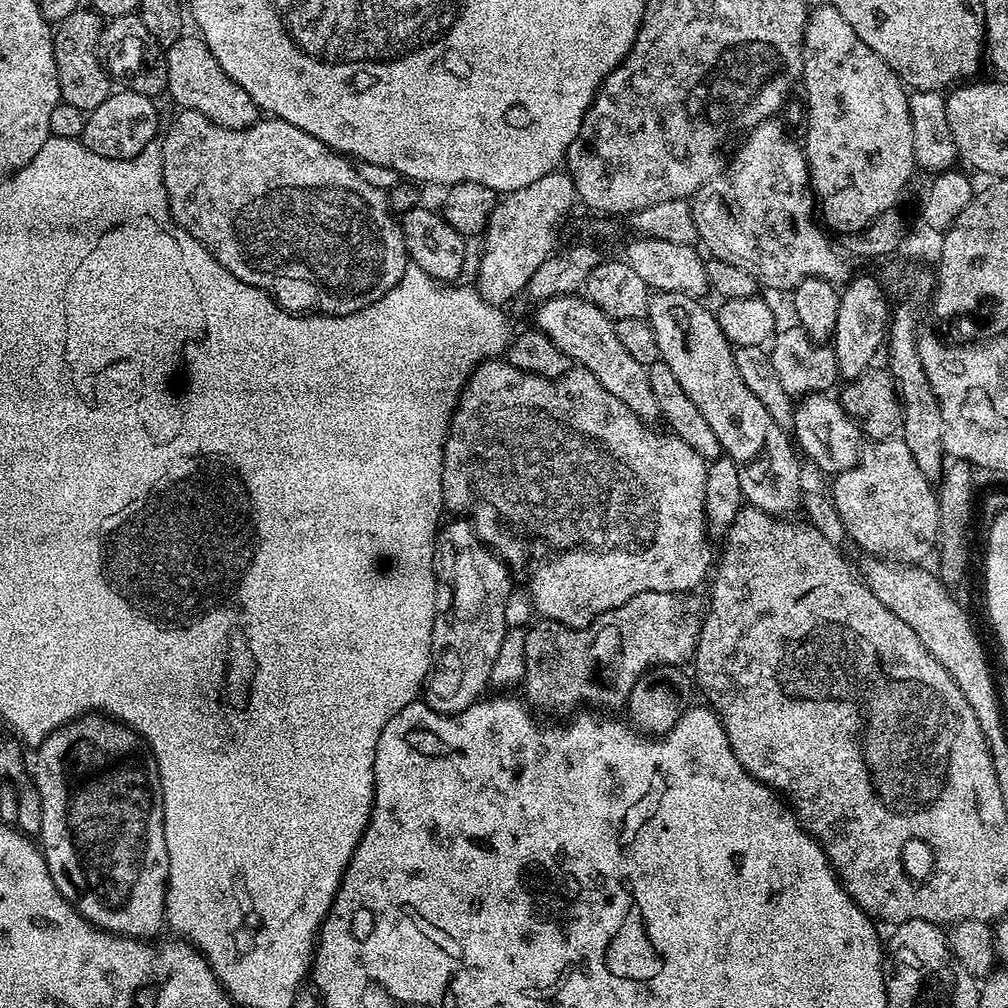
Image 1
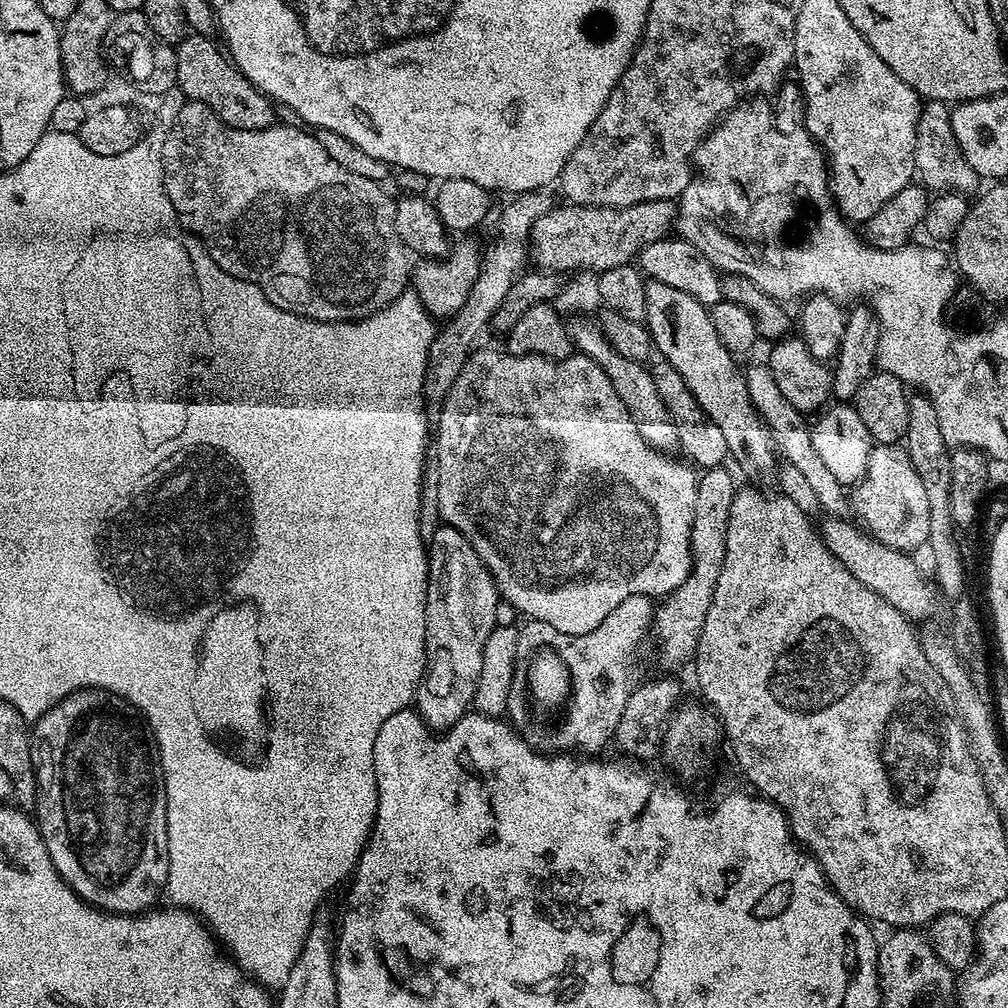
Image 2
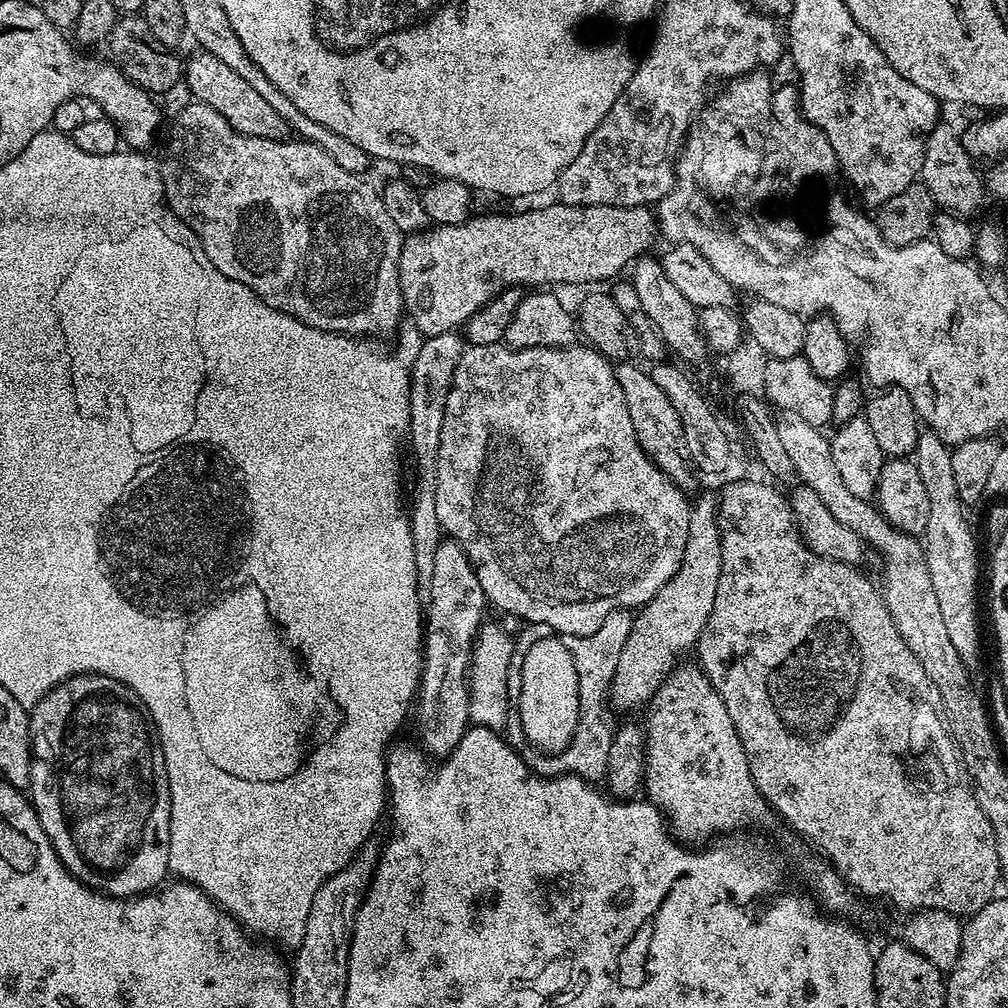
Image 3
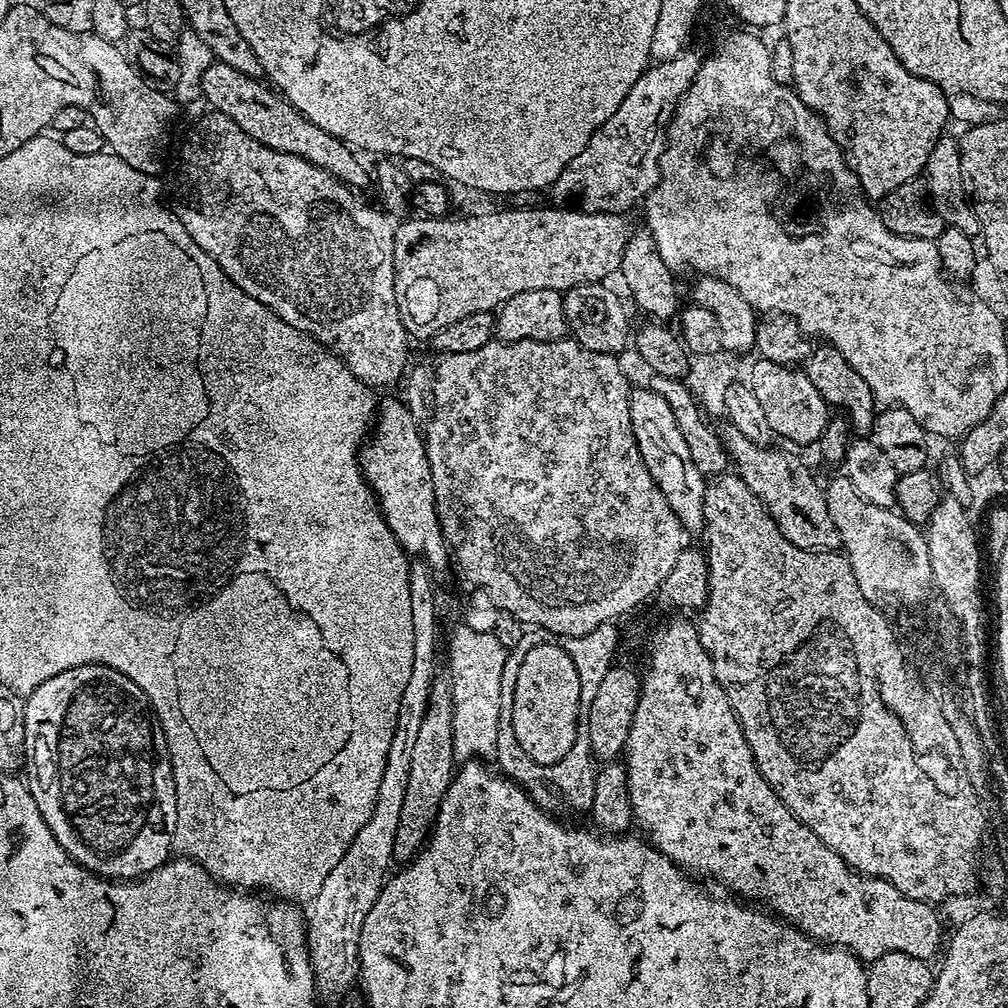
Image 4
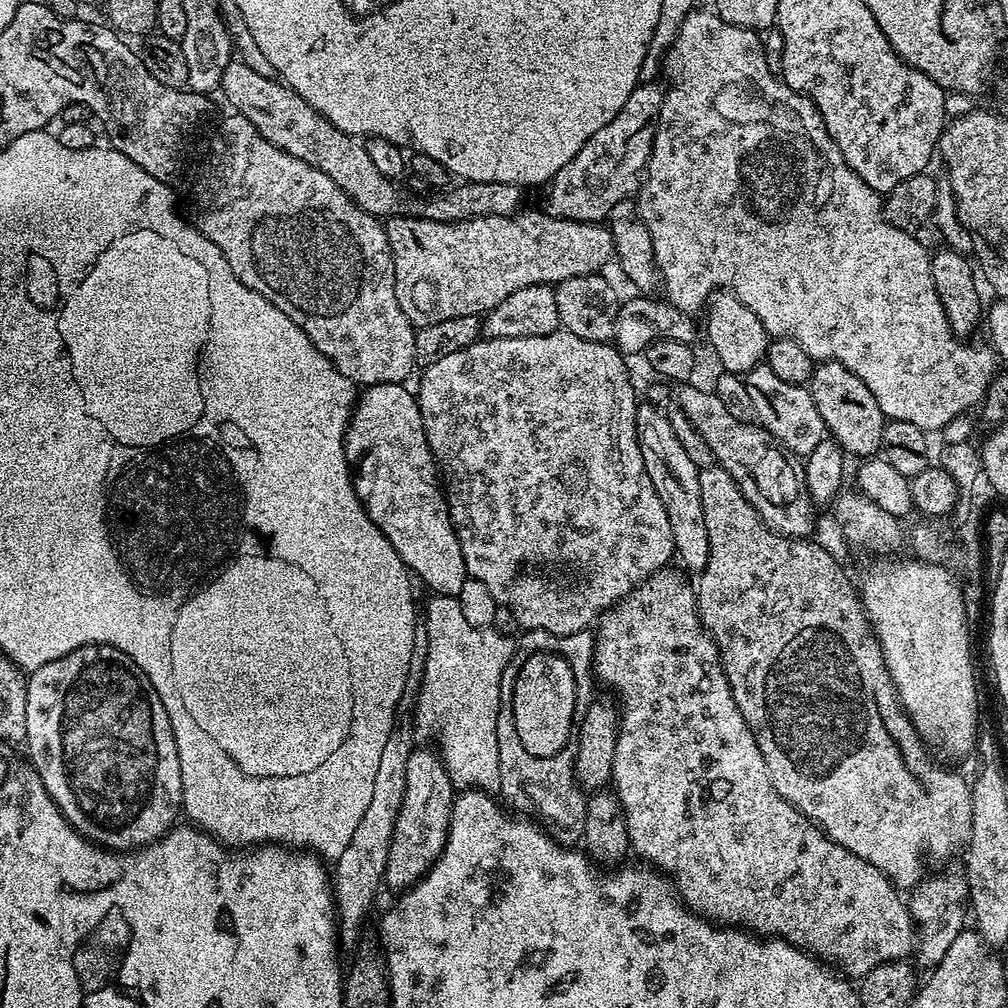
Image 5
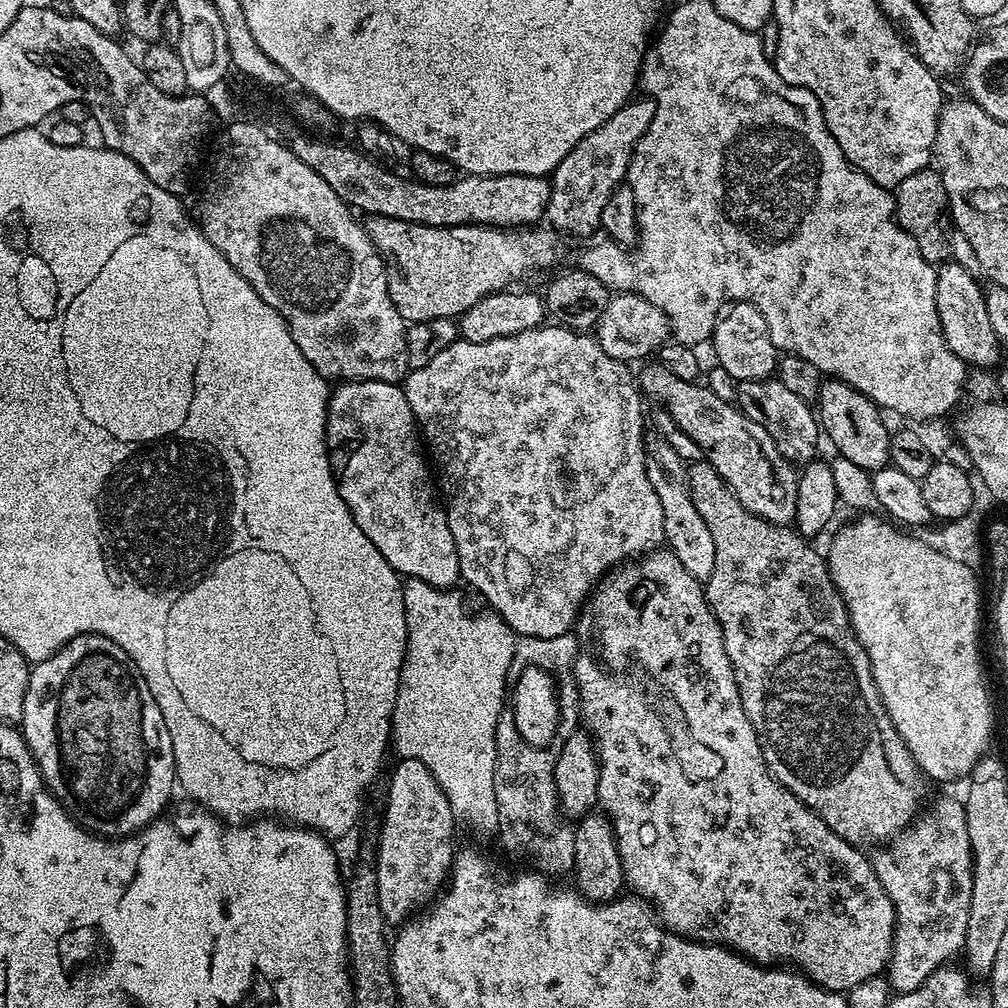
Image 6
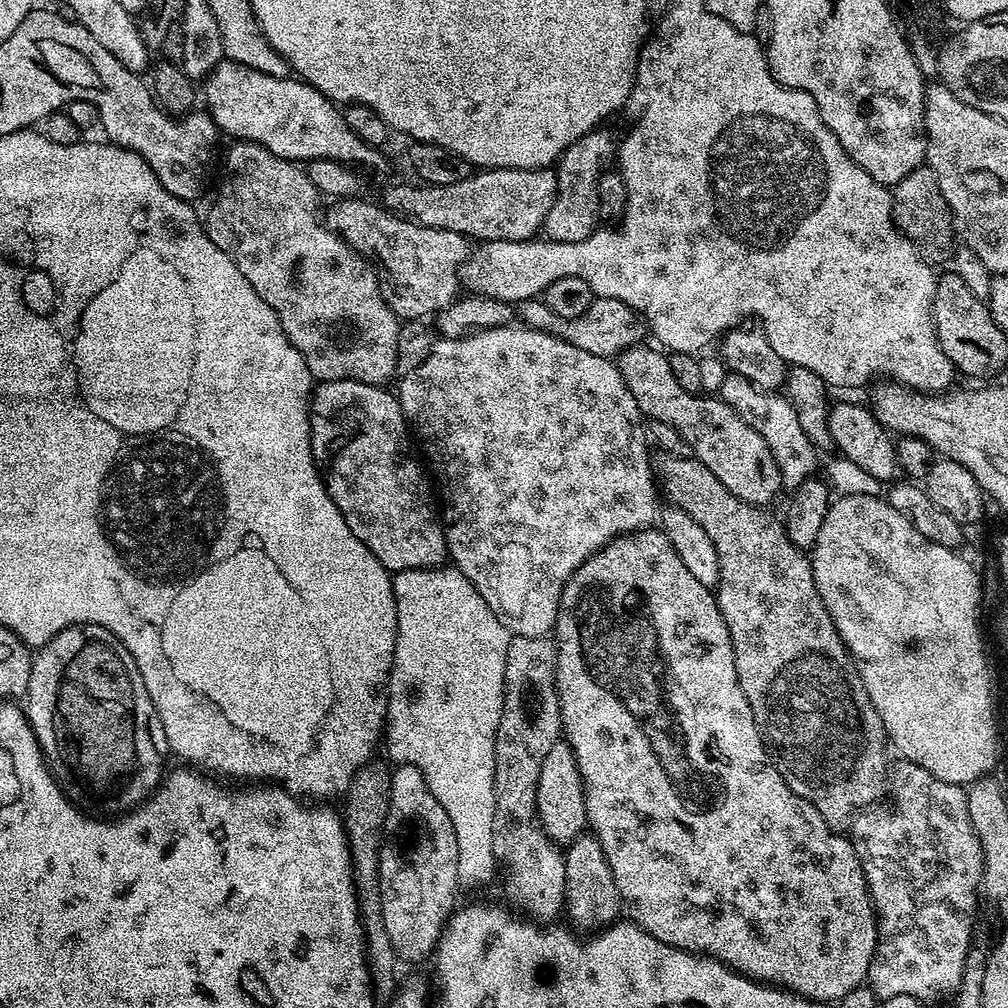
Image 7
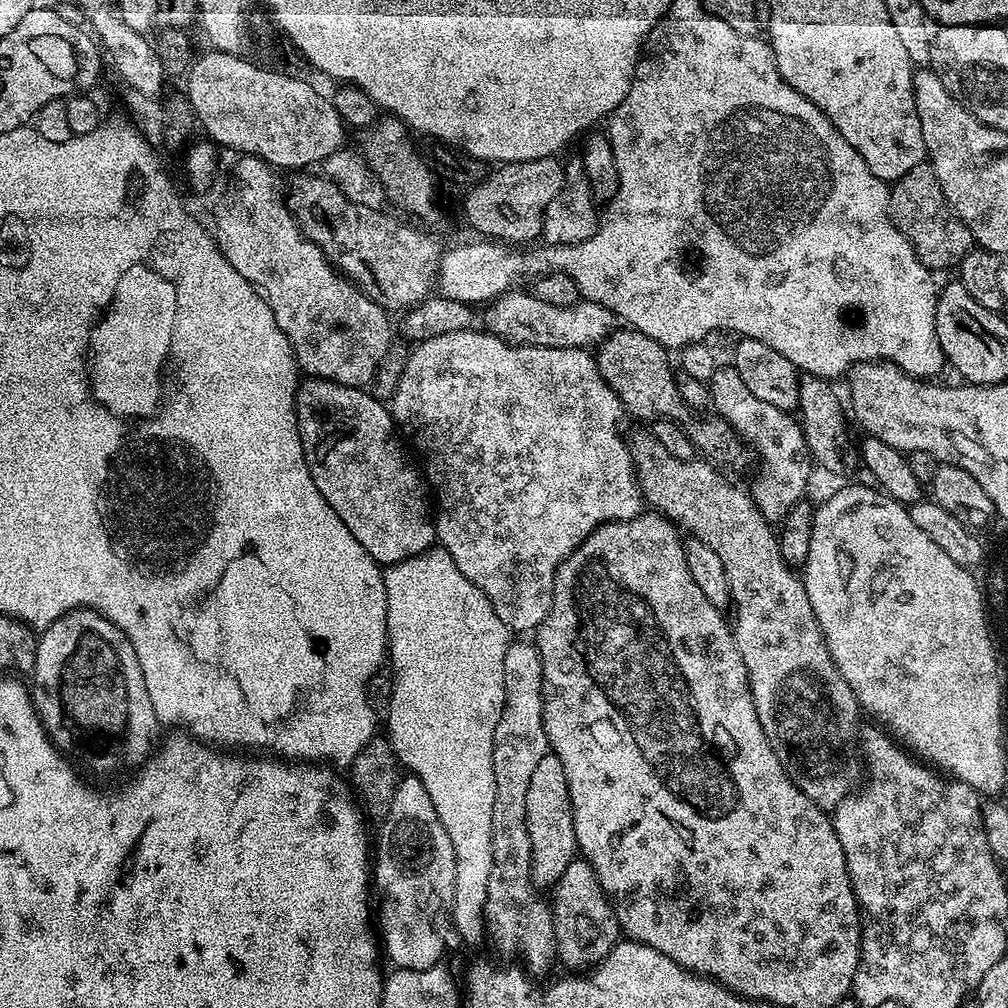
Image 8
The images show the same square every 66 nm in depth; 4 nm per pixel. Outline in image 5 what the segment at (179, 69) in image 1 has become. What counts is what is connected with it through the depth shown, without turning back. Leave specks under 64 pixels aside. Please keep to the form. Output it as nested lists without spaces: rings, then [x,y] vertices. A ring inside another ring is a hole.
[[[231,62],[224,68],[219,91],[224,91],[228,104],[237,116],[245,116],[274,146],[302,158],[306,166],[314,166],[334,182],[362,210],[377,218],[394,216],[417,216],[434,222],[458,222],[479,216],[511,216],[521,207],[521,185],[506,182],[460,182],[447,190],[436,190],[432,196],[411,196],[403,192],[399,183],[386,178],[375,168],[370,154],[366,154],[363,143],[357,142],[350,134],[338,130],[321,116],[314,106],[307,104],[293,88],[285,86],[279,79],[262,77],[241,62]]]

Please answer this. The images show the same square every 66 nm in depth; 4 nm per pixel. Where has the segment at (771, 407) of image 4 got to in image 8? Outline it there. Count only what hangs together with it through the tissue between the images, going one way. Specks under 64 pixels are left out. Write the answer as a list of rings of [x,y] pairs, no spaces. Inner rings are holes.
[[[731,366],[717,367],[707,385],[715,415],[725,420],[755,455],[756,452],[760,455],[760,473],[750,487],[752,501],[768,521],[782,521],[794,505],[805,499],[804,491],[814,469],[813,456],[808,452],[797,417],[792,412],[778,410],[778,406],[770,406],[770,402],[762,402],[762,398],[756,397],[746,382],[742,382],[742,374]]]

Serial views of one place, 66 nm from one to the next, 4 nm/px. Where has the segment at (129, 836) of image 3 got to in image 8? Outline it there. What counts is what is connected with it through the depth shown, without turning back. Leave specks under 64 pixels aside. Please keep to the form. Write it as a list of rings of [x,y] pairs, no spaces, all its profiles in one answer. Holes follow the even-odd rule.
[[[93,608],[70,610],[39,633],[36,661],[30,673],[30,691],[48,739],[81,769],[89,768],[96,776],[131,773],[152,755],[157,743],[158,721],[150,694],[146,694],[146,678],[142,678],[138,654],[134,654],[130,638]]]

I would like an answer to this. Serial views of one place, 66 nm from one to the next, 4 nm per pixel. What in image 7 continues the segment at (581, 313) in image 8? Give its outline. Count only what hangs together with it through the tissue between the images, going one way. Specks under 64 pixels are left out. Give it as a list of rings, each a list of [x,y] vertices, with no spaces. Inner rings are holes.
[[[601,296],[593,299],[590,310],[578,318],[562,318],[555,316],[543,299],[523,301],[518,308],[518,316],[529,328],[538,332],[550,332],[554,336],[561,336],[566,342],[578,346],[580,350],[587,350],[590,354],[607,356],[609,358],[619,357],[621,352],[628,348],[637,347],[643,334],[646,332],[643,321],[636,315],[634,309],[626,306],[626,302],[618,302],[616,298]]]

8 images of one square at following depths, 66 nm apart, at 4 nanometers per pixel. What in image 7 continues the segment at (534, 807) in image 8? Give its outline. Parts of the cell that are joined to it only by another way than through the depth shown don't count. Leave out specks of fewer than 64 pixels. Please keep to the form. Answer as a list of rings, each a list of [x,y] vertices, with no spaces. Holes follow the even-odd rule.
[[[567,742],[554,743],[550,750],[546,750],[546,758],[542,760],[542,770],[538,774],[536,815],[540,817],[540,826],[544,833],[561,846],[571,844],[585,831],[588,819],[584,783],[580,777],[574,750]]]

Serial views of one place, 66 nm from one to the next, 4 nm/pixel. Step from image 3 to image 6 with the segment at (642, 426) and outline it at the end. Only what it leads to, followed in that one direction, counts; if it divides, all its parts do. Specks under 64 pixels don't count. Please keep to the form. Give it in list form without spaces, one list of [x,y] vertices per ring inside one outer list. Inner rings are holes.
[[[659,436],[653,438],[645,443],[647,476],[662,505],[665,543],[690,574],[706,582],[714,570],[714,538],[689,494],[687,463],[676,454],[668,441]]]

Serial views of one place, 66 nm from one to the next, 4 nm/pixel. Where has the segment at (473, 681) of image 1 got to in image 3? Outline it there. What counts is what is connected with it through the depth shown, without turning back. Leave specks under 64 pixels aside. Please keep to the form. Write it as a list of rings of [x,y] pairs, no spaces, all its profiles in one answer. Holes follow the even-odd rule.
[[[451,538],[441,539],[434,553],[434,582],[430,582],[430,598],[426,601],[426,625],[424,627],[424,666],[420,669],[418,699],[414,704],[414,720],[420,723],[420,740],[423,751],[432,758],[447,758],[470,727],[468,719],[468,665],[472,662],[472,645],[480,625],[485,623],[484,591],[478,582],[478,574],[466,558],[462,546]]]

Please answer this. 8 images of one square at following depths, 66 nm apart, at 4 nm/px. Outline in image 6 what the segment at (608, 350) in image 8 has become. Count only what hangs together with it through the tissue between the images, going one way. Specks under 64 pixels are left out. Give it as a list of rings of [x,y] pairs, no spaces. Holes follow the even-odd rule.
[[[653,362],[649,368],[638,372],[638,387],[649,401],[651,401],[650,399],[657,400],[660,403],[657,405],[663,411],[668,412],[670,418],[674,418],[678,427],[686,434],[690,434],[690,438],[694,438],[694,442],[698,442],[698,446],[705,454],[706,463],[714,466],[714,470],[718,470],[718,474],[724,479],[726,486],[735,494],[738,502],[742,502],[742,506],[746,506],[746,510],[750,510],[750,514],[781,526],[793,523],[798,501],[797,469],[792,461],[785,458],[778,450],[776,439],[758,422],[754,422],[754,418],[741,412],[735,403],[718,398],[714,391],[703,383],[688,384],[682,378],[677,378],[675,374],[670,374],[670,370],[666,370],[664,365],[659,362]]]

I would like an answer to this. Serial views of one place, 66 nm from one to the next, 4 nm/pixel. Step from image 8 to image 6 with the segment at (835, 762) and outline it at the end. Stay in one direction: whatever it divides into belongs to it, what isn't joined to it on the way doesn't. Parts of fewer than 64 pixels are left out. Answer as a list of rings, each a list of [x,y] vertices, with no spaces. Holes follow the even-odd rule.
[[[696,462],[688,468],[689,494],[693,498],[694,506],[697,507],[711,537],[714,538],[715,561],[714,570],[704,584],[704,596],[708,599],[710,610],[716,621],[720,623],[722,638],[726,642],[726,654],[730,658],[730,666],[734,670],[734,678],[738,682],[738,694],[742,698],[742,710],[750,718],[750,722],[756,731],[756,737],[760,740],[760,749],[764,755],[764,761],[772,771],[772,776],[786,790],[790,790],[810,810],[814,810],[846,842],[857,846],[864,844],[880,844],[891,841],[892,837],[903,832],[918,815],[921,807],[920,795],[924,792],[925,777],[920,767],[914,762],[906,742],[898,734],[890,722],[890,714],[886,712],[886,706],[878,692],[878,686],[874,682],[874,674],[870,670],[870,658],[862,646],[862,642],[856,637],[852,623],[848,617],[848,611],[840,592],[834,586],[832,575],[828,572],[825,557],[820,556],[811,548],[812,544],[804,539],[799,532],[788,526],[772,524],[763,520],[760,516],[750,514],[742,502],[726,486],[726,482],[706,462]]]

